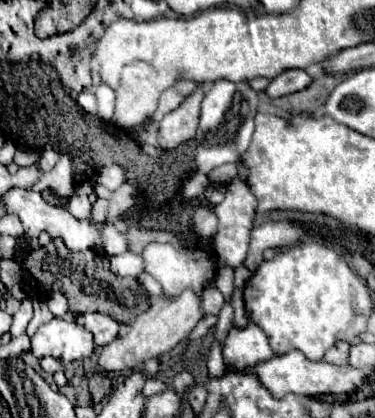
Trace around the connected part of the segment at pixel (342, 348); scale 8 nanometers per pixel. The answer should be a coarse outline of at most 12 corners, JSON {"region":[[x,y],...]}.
{"region":[[336,342],[324,362],[348,364],[348,342]]}

